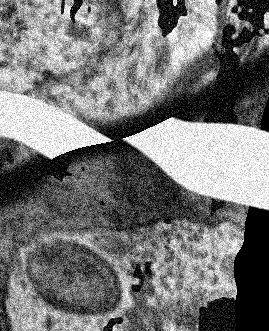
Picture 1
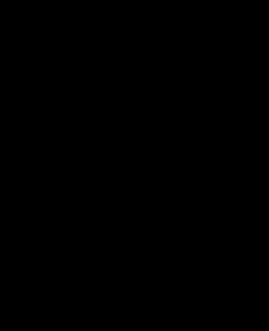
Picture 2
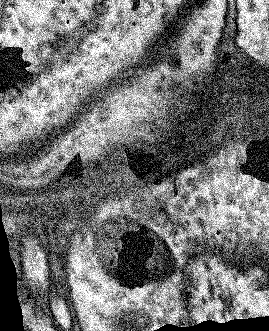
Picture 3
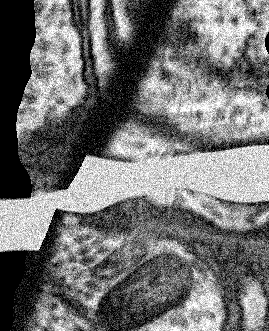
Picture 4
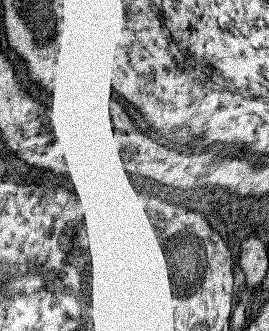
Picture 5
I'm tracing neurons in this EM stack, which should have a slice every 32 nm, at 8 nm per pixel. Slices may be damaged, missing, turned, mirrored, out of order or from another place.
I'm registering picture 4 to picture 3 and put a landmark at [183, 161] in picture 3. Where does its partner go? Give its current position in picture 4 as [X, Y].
[100, 221]

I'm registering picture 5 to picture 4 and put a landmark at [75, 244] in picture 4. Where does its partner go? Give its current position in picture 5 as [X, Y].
[33, 217]

